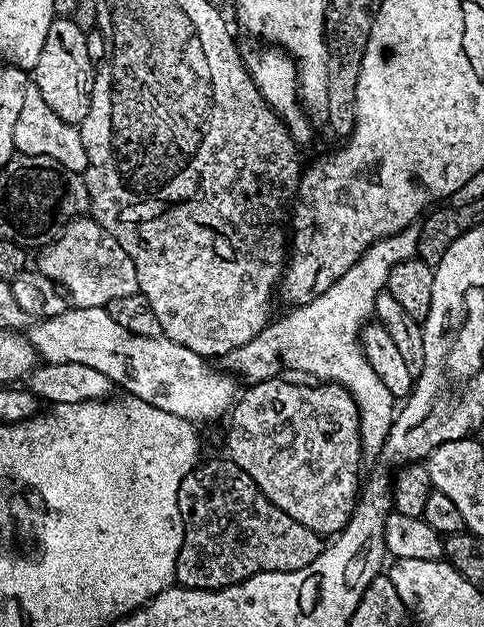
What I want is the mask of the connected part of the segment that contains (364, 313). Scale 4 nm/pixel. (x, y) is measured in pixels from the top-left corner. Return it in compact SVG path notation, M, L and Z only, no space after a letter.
M334 283L309 304L295 306L290 310L279 320L277 318L268 323L248 344L243 344L239 350L232 350L228 357L236 360L235 366L248 385L263 383L278 377L283 368L291 368L315 377L312 379L345 387L359 406L361 464L367 469L375 462L378 463L397 413L397 399L373 370L359 343L359 331L374 315L375 308L359 308L355 306L355 298L345 302L343 294L339 294L339 288Z

